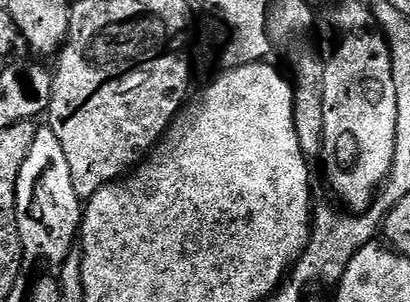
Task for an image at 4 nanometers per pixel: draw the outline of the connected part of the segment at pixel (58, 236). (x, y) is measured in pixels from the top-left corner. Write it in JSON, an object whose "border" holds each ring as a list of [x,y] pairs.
{"border":[[[46,125],[39,126],[30,151],[22,164],[18,175],[16,195],[16,220],[18,221],[18,237],[24,247],[24,258],[29,264],[45,259],[48,263],[63,264],[78,243],[80,224],[82,222],[82,200],[74,193],[74,180],[70,178],[70,164],[66,162],[66,153],[54,131]]]}

